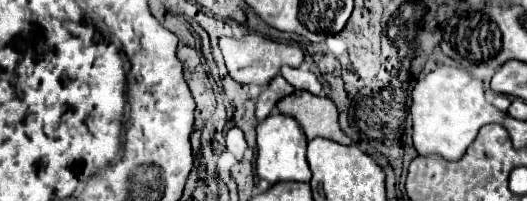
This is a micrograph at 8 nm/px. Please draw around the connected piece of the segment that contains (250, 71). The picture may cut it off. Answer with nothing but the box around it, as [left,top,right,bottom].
[220,34,304,86]

